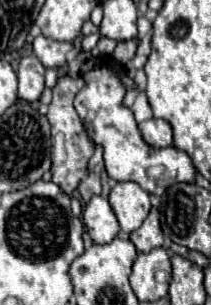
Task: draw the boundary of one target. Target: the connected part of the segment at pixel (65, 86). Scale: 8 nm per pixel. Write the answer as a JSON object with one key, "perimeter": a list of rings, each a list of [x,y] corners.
{"perimeter":[[[61,76],[59,82],[53,88],[53,100],[49,104],[49,124],[51,124],[51,136],[53,136],[53,148],[51,148],[51,174],[53,174],[53,182],[65,192],[65,194],[73,194],[77,190],[77,184],[81,178],[85,178],[85,174],[89,174],[87,162],[93,156],[93,142],[87,136],[87,130],[83,128],[83,122],[79,120],[75,108],[73,108],[73,98],[75,94],[83,88],[83,78],[71,78],[71,76]]]}

